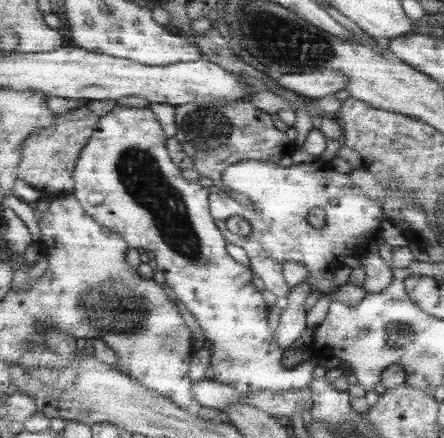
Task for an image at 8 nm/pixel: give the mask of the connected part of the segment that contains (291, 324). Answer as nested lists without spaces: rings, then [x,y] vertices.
[[[307,280],[299,285],[294,286],[289,291],[287,298],[288,305],[279,314],[279,324],[273,336],[277,341],[277,346],[280,346],[284,351],[295,342],[307,327],[307,316],[305,311],[305,300],[311,293],[311,287]]]

